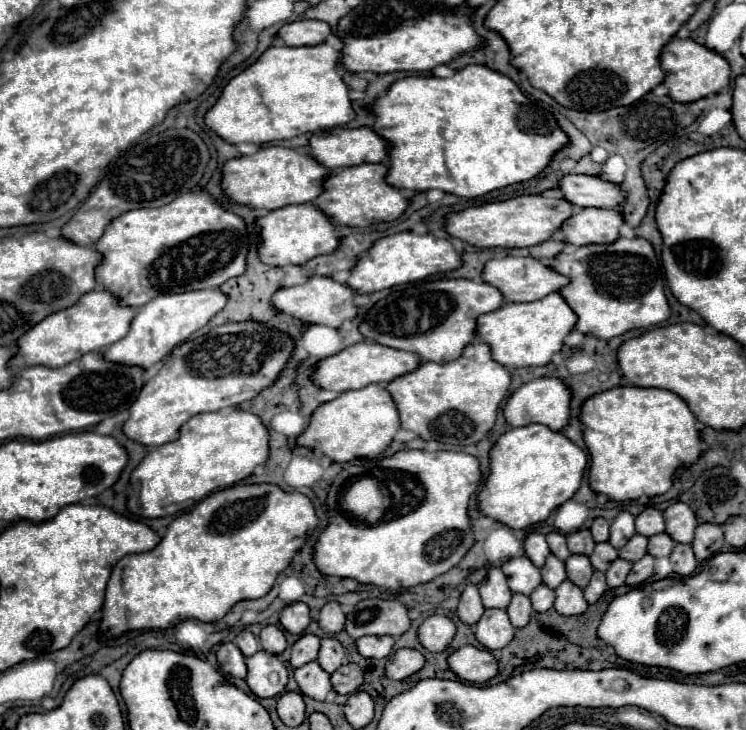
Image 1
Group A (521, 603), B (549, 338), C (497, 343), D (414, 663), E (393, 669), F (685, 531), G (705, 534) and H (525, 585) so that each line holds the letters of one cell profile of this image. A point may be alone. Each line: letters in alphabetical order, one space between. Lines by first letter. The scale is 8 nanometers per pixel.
A
B C
D E
F
G
H

